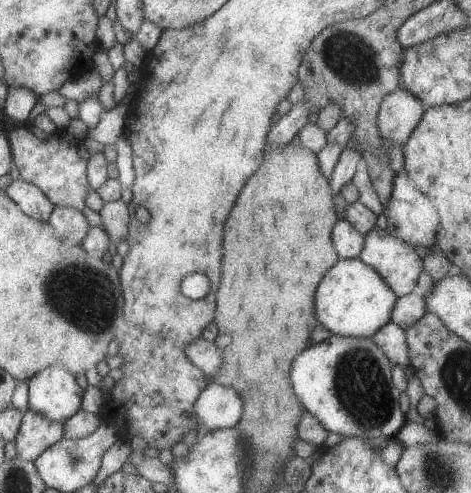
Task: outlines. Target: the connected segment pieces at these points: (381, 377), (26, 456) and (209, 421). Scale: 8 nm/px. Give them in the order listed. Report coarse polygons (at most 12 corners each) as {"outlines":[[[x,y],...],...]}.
{"outlines":[[[331,335],[293,358],[305,411],[342,439],[406,421],[370,337]],[[27,409],[13,439],[33,462],[63,438],[63,422]],[[209,383],[193,402],[199,429],[228,429],[241,418],[231,386]]]}

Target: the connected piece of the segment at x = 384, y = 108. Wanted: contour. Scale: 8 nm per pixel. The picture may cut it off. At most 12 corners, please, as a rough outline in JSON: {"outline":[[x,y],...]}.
{"outline":[[398,87],[381,101],[380,136],[403,146],[424,104]]}

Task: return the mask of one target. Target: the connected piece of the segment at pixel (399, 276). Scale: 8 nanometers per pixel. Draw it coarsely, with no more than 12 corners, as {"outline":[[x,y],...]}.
{"outline":[[375,226],[358,259],[401,297],[422,270],[414,247]]}

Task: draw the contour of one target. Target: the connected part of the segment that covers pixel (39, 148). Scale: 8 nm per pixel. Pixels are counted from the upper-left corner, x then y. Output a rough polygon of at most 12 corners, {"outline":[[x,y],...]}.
{"outline":[[5,133],[19,179],[53,206],[83,210],[90,186],[77,138]]}

